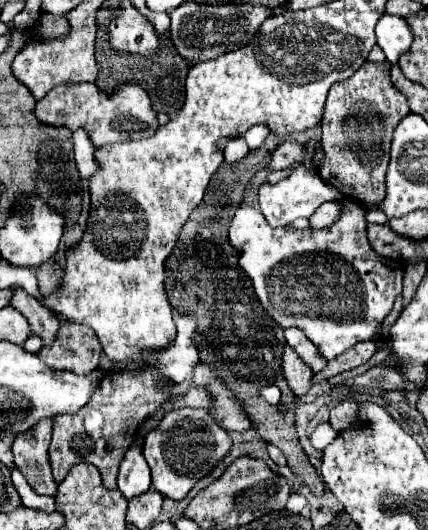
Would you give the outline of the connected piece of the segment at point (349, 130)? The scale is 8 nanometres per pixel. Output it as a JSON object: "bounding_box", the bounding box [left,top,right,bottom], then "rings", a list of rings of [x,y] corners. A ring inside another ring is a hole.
{"bounding_box":[318,62,410,204],"rings":[[[366,62],[362,64],[356,74],[340,84],[334,84],[330,88],[328,100],[326,100],[326,112],[322,118],[322,150],[324,158],[318,164],[318,176],[338,188],[346,198],[364,202],[364,204],[374,204],[380,202],[386,194],[384,186],[384,176],[390,160],[390,144],[392,144],[392,134],[394,128],[400,124],[402,118],[410,114],[410,108],[406,104],[406,96],[394,88],[390,80],[390,62]]]}

